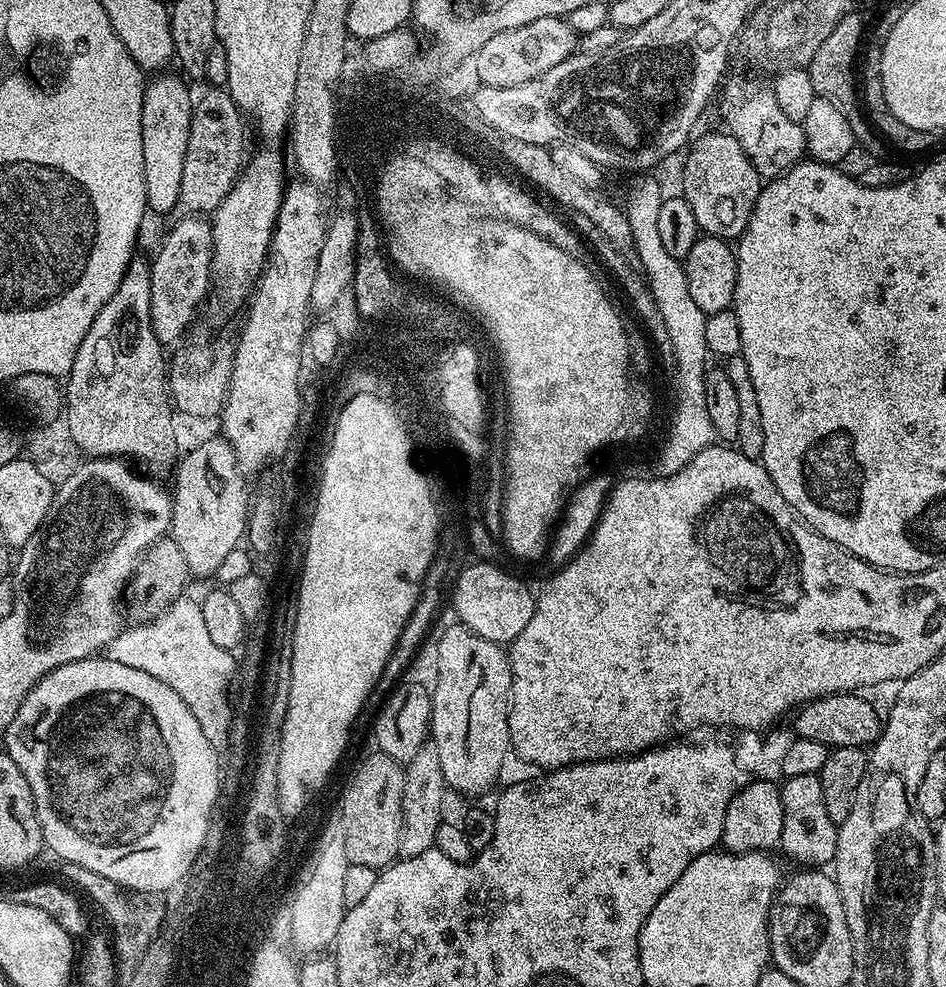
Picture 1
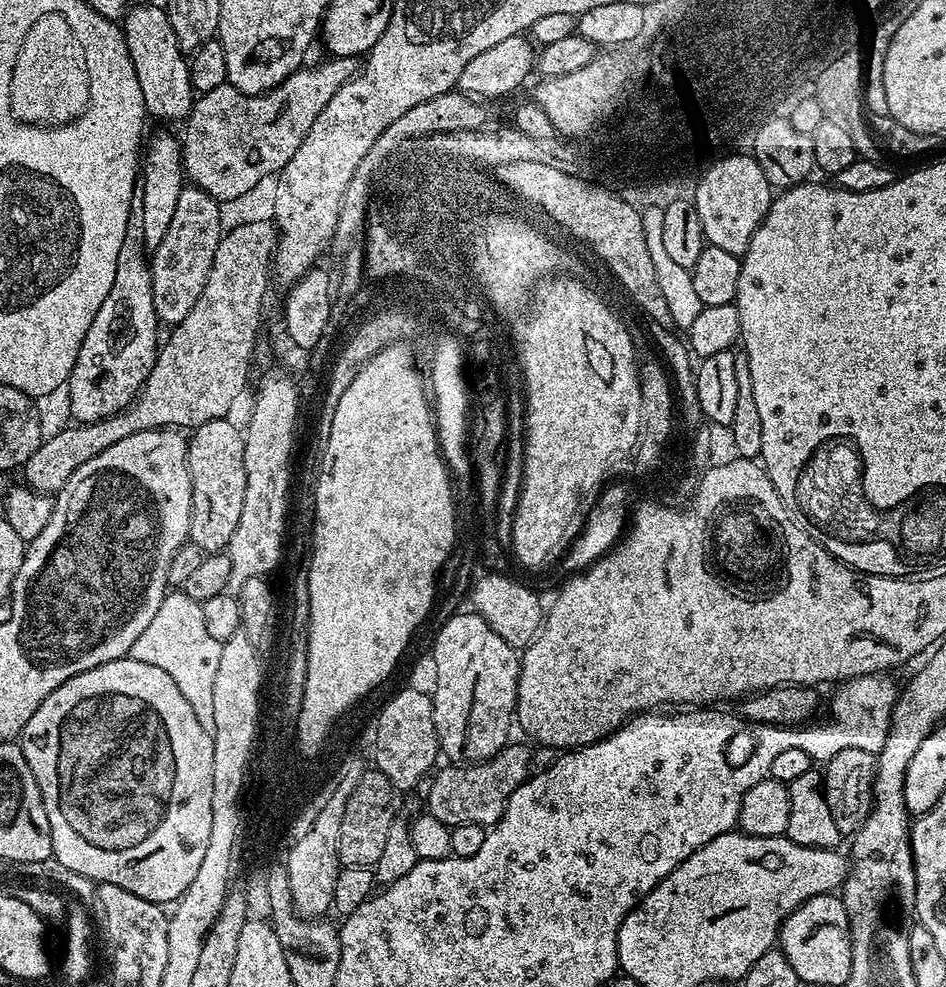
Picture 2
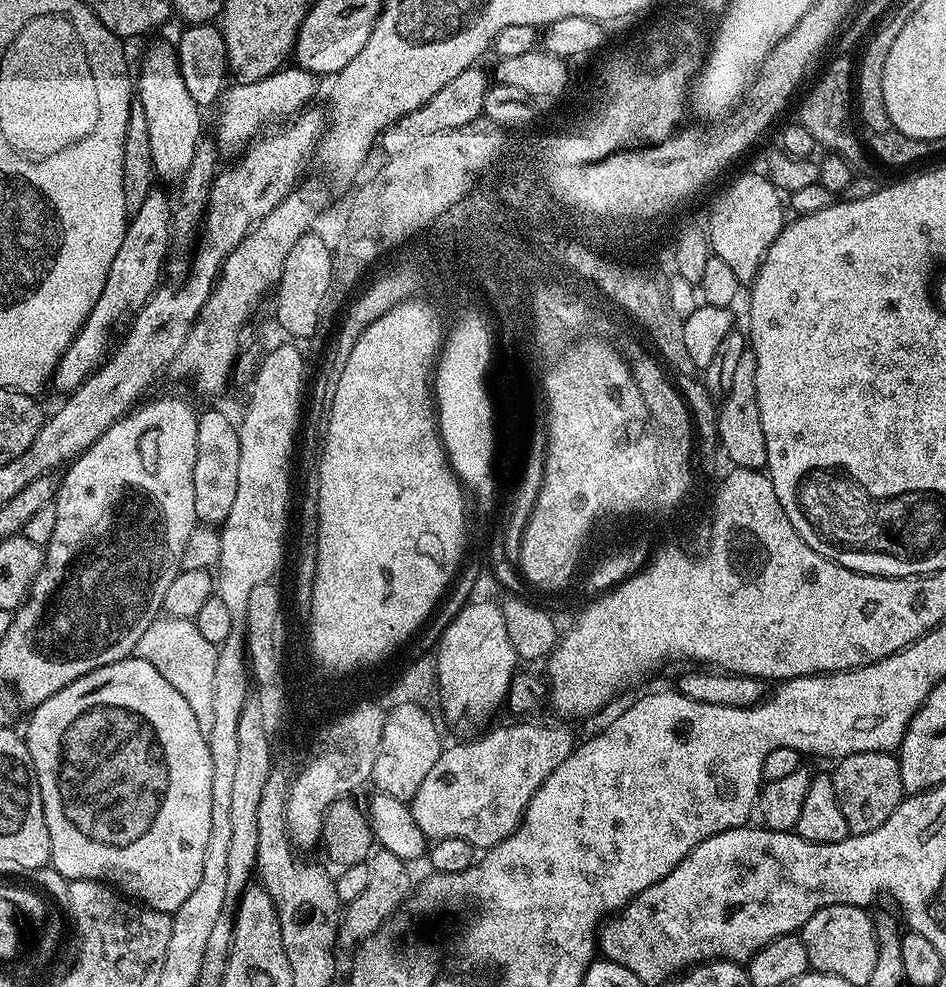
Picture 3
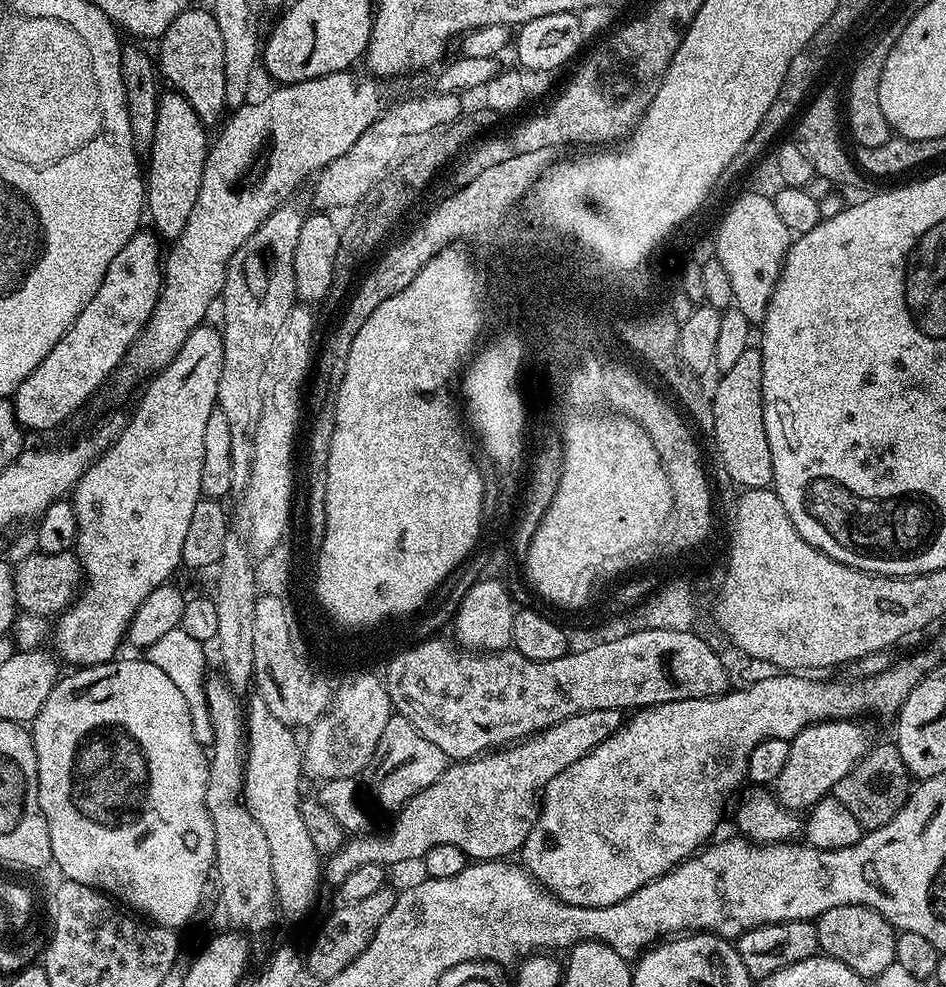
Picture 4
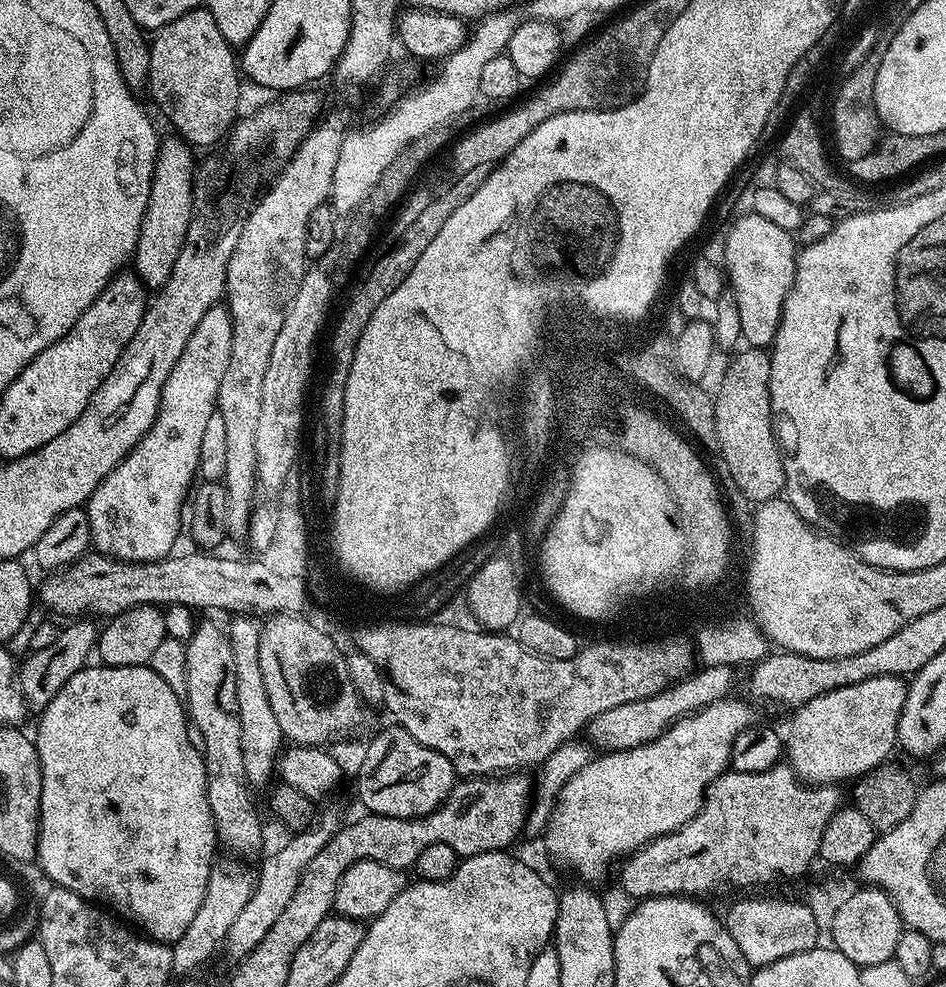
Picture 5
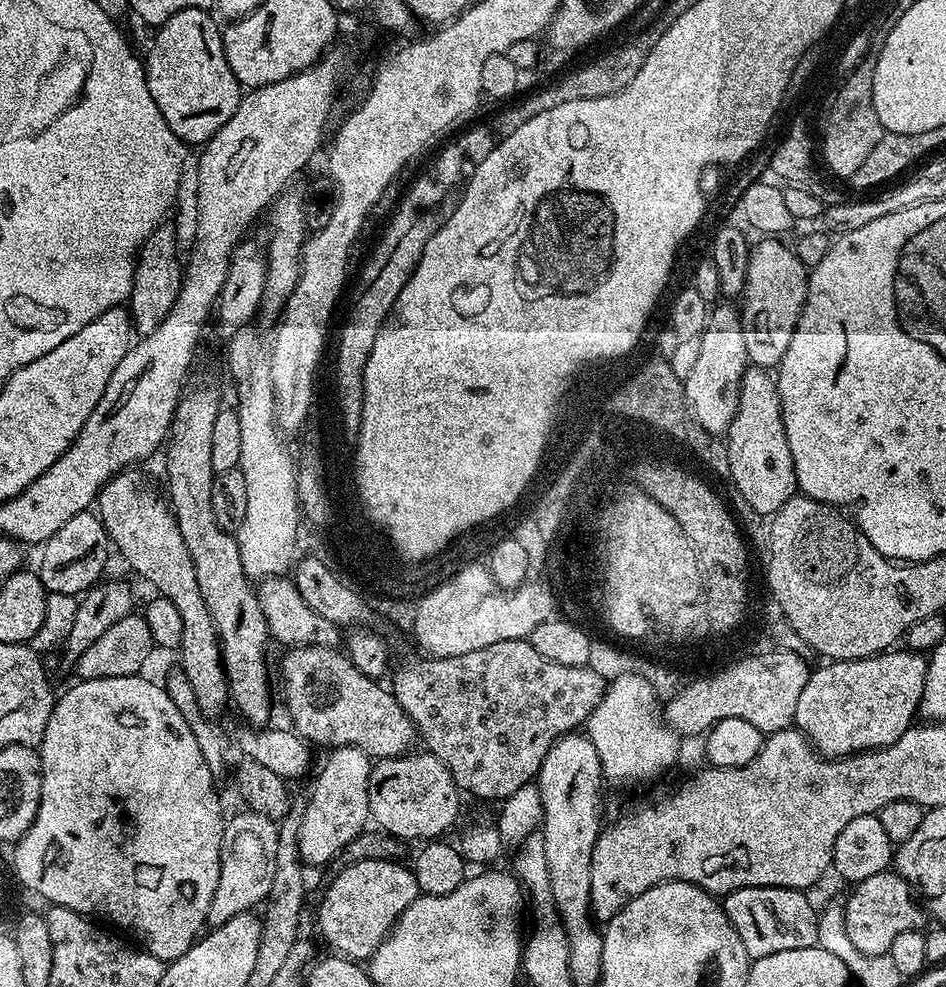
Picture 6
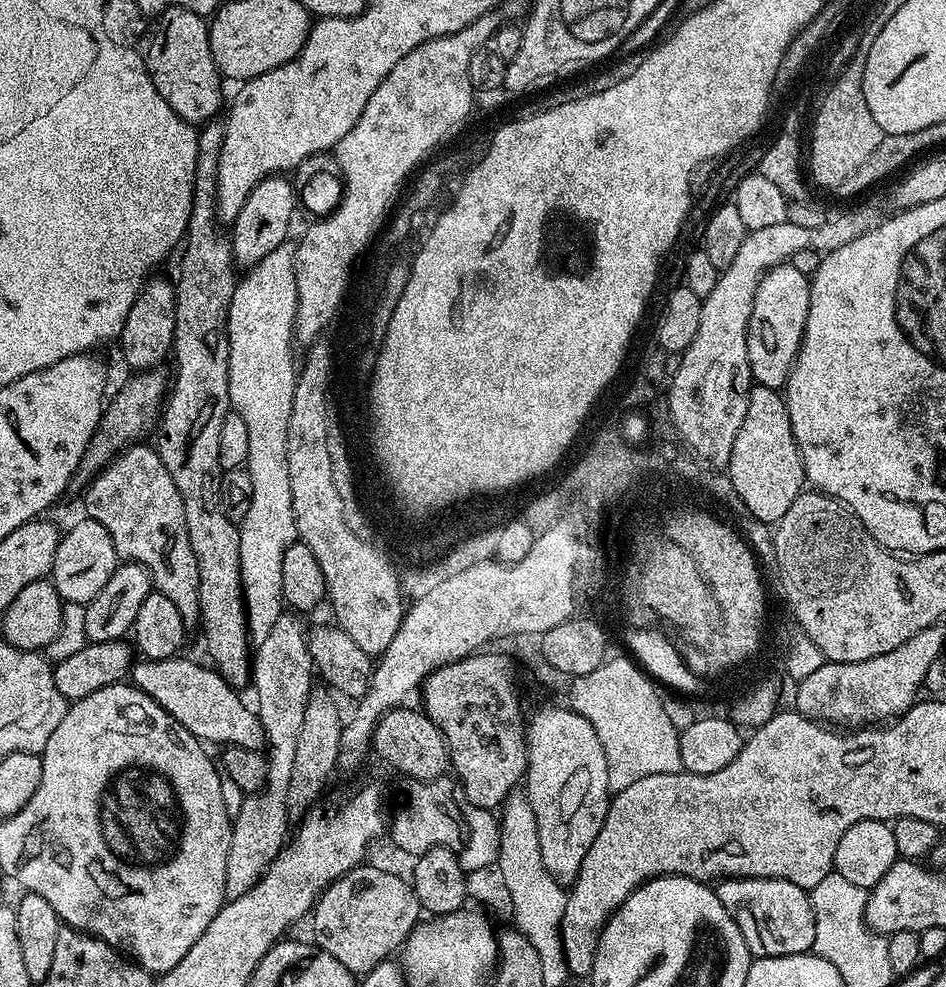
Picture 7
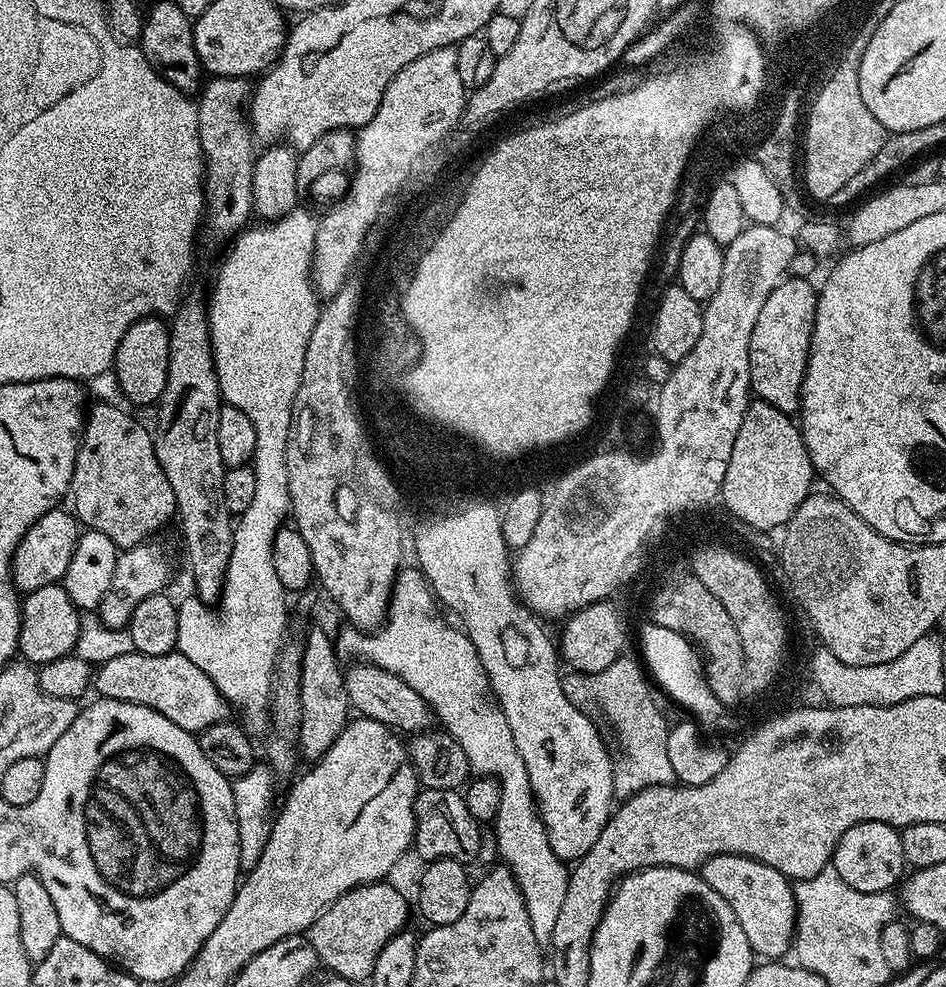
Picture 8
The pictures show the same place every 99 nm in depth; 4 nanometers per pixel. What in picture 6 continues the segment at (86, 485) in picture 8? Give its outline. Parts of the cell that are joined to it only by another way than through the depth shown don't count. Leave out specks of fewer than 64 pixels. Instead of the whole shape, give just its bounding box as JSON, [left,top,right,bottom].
[98,470,230,718]

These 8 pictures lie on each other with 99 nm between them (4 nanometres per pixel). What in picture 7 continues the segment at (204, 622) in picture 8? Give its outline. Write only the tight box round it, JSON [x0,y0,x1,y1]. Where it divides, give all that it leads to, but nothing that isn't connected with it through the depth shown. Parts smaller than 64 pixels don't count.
[228,242,298,642]

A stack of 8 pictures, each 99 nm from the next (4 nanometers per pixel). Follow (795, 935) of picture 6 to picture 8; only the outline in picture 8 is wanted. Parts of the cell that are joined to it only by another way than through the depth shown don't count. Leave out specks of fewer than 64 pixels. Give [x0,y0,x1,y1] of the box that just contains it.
[698,854,796,958]

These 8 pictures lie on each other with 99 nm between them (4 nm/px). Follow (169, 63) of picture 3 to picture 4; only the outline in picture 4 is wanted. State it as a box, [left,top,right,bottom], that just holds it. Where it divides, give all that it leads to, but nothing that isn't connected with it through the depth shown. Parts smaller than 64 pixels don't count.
[146,90,210,242]

